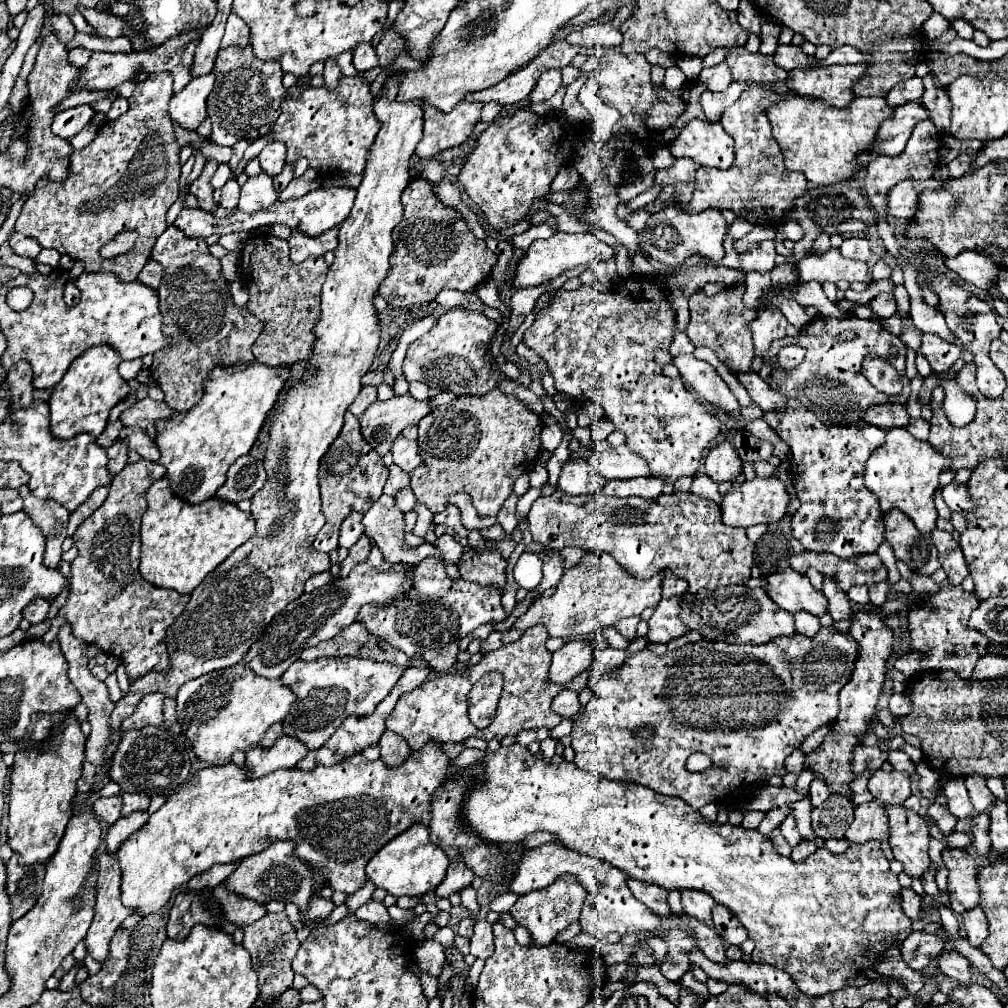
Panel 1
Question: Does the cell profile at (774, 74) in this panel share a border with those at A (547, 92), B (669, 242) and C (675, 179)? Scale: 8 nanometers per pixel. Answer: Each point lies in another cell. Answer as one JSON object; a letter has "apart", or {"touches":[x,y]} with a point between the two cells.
{"A":"apart","B":{"touches":[698,211]},"C":{"touches":[693,188]}}

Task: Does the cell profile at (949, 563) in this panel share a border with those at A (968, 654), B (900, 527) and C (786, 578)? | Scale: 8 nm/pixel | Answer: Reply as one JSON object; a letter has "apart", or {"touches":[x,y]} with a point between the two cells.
{"A":{"touches":[952,583]},"B":{"touches":[936,549]},"C":"apart"}

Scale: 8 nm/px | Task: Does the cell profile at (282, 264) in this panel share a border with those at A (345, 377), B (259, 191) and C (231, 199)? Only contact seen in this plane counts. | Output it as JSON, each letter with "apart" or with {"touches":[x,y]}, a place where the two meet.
{"A":{"touches":[319,314]},"B":"apart","C":"apart"}

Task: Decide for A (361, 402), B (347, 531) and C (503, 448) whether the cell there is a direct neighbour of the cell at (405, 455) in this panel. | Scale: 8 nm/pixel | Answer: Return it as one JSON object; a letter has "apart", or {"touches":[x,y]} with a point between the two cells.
{"A":"apart","B":"apart","C":{"touches":[420,456]}}

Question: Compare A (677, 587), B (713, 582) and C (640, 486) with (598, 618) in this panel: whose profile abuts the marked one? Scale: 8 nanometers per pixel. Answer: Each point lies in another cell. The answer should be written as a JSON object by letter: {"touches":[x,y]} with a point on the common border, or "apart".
{"A":{"touches":[661,584]},"B":{"touches":[621,565]},"C":"apart"}

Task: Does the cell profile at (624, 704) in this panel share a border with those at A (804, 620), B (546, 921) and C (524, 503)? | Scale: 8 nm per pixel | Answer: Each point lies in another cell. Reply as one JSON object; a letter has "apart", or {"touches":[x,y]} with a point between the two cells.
{"A":{"touches":[808,635]},"B":"apart","C":"apart"}

